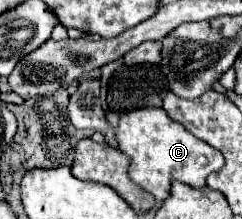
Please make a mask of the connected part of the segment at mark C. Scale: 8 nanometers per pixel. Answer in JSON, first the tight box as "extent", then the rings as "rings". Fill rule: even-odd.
{"extent":[117,106,225,202],"rings":[[[145,106],[123,112],[117,126],[117,140],[119,150],[131,158],[129,176],[133,176],[133,182],[151,192],[159,202],[169,196],[171,180],[185,182],[193,188],[203,188],[205,178],[211,172],[217,172],[225,162],[219,150],[195,138],[183,124],[171,120],[163,108]]]}

